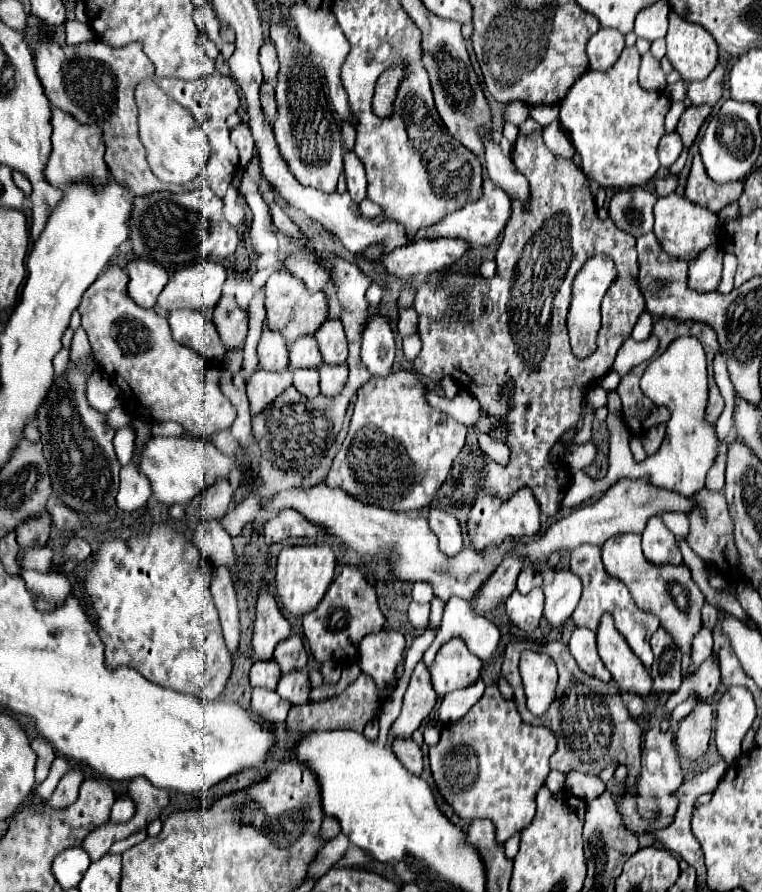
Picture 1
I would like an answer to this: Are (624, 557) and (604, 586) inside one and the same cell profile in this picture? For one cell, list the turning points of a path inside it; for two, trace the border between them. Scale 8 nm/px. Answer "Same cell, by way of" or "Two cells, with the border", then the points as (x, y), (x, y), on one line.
Two cells, with the border (600, 546), (602, 564), (604, 564), (608, 576), (616, 577), (619, 581), (622, 581), (633, 596), (637, 607), (652, 614)

